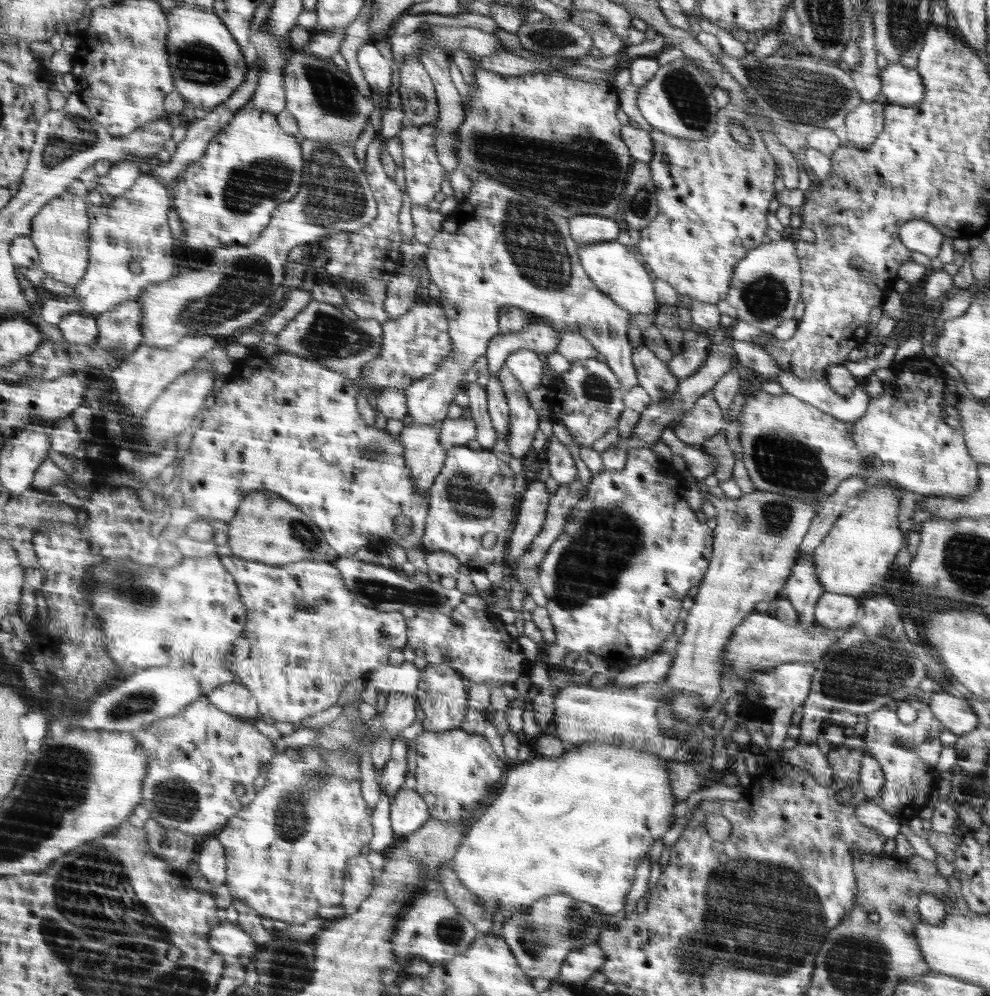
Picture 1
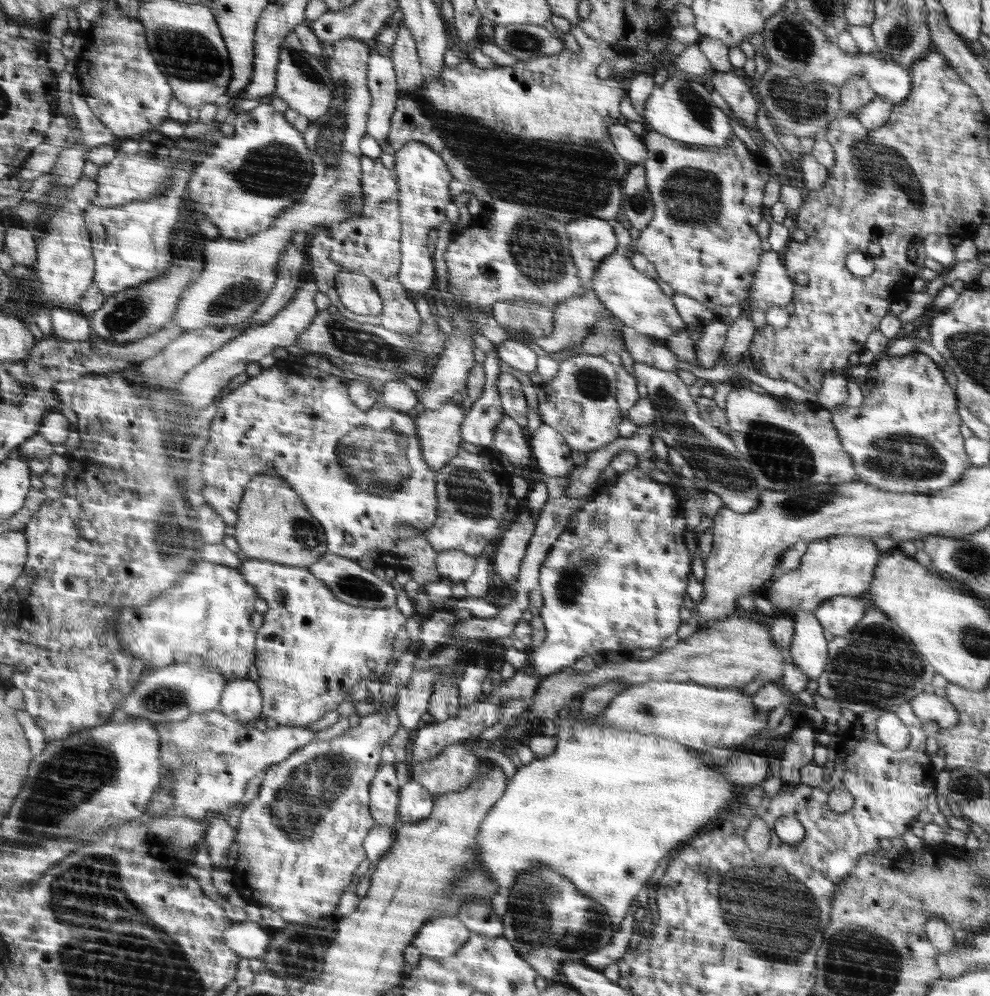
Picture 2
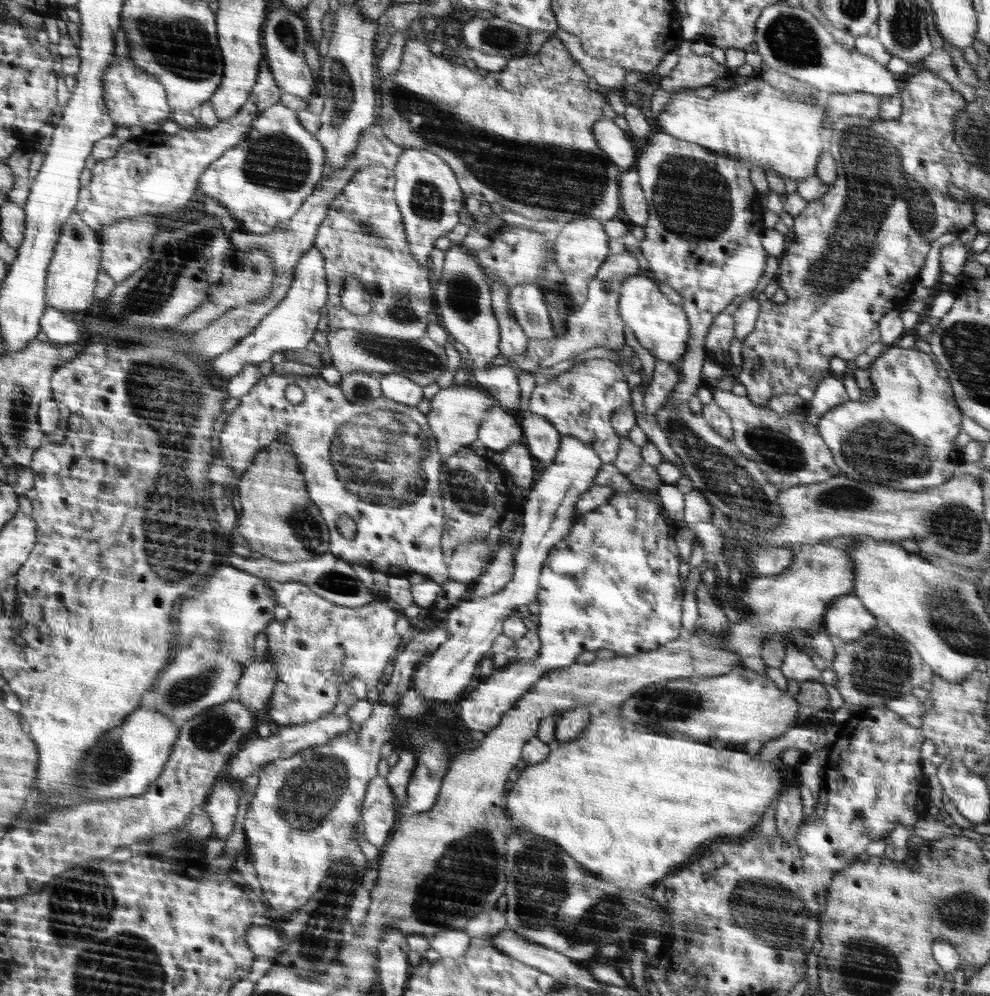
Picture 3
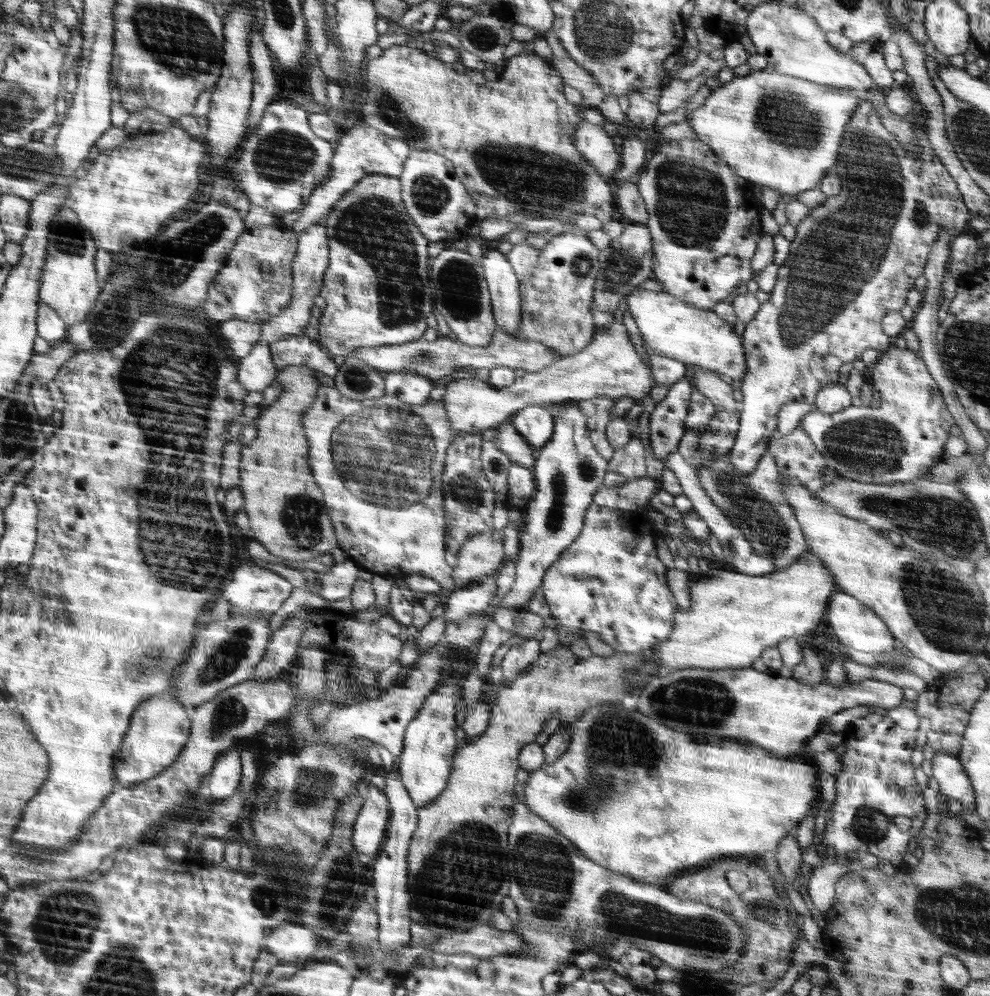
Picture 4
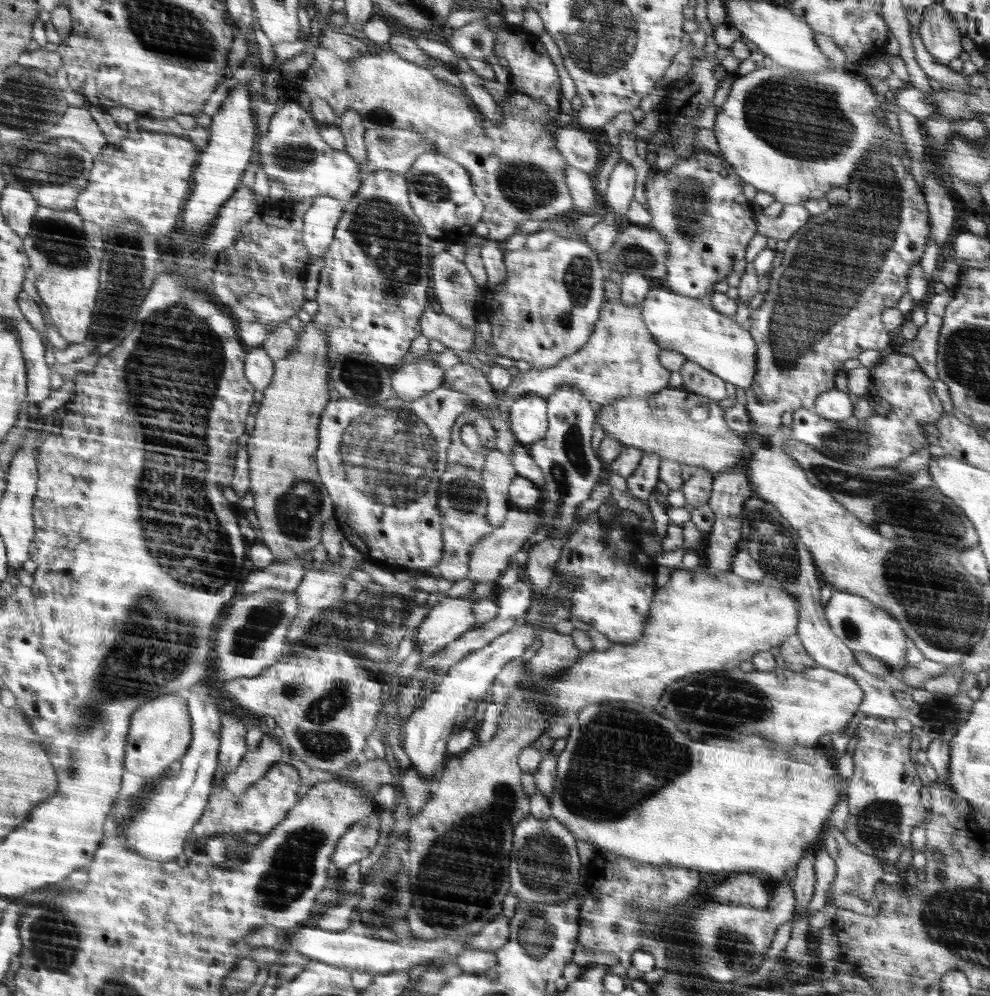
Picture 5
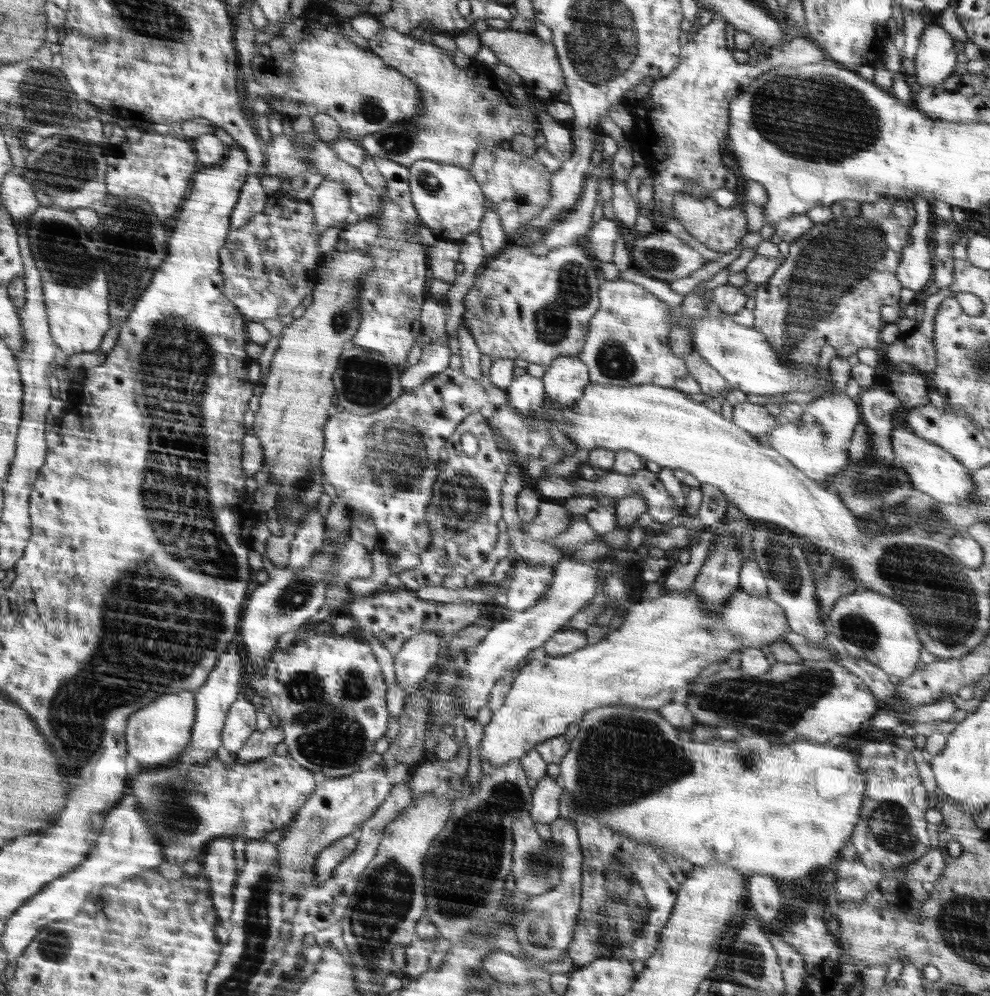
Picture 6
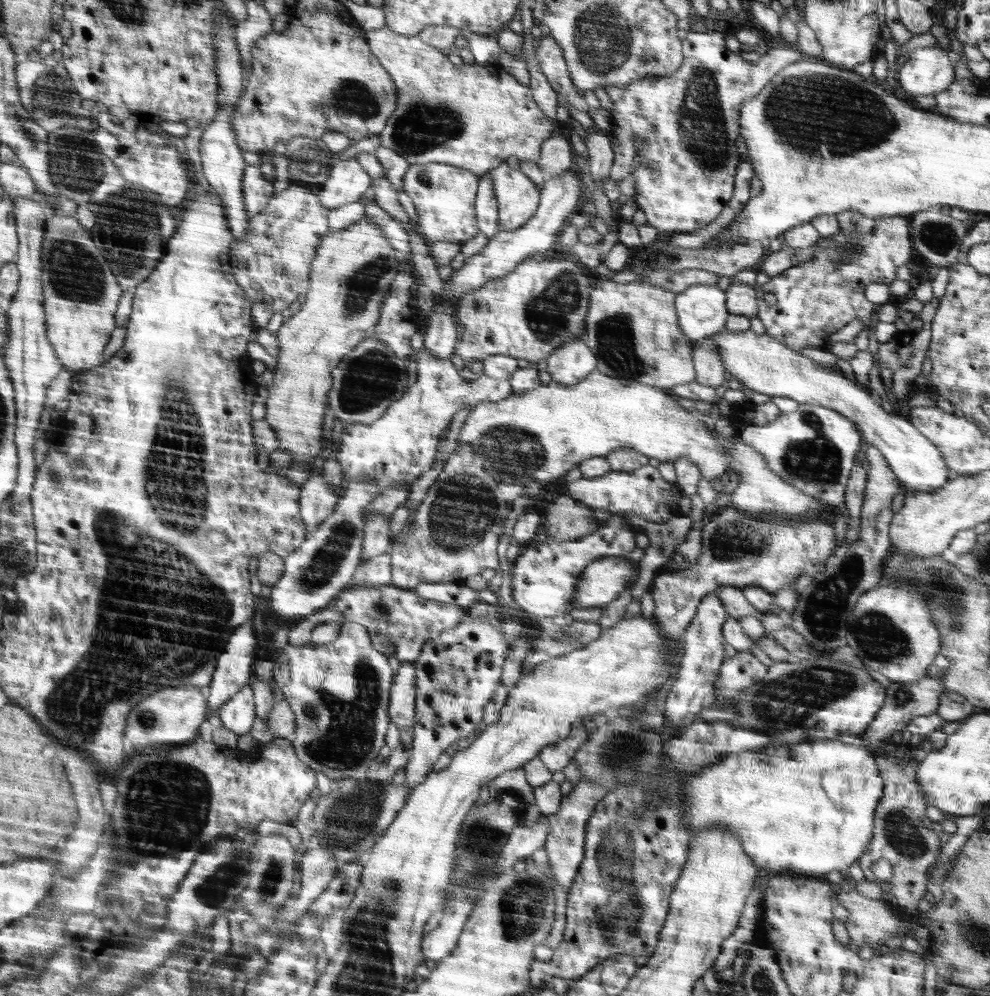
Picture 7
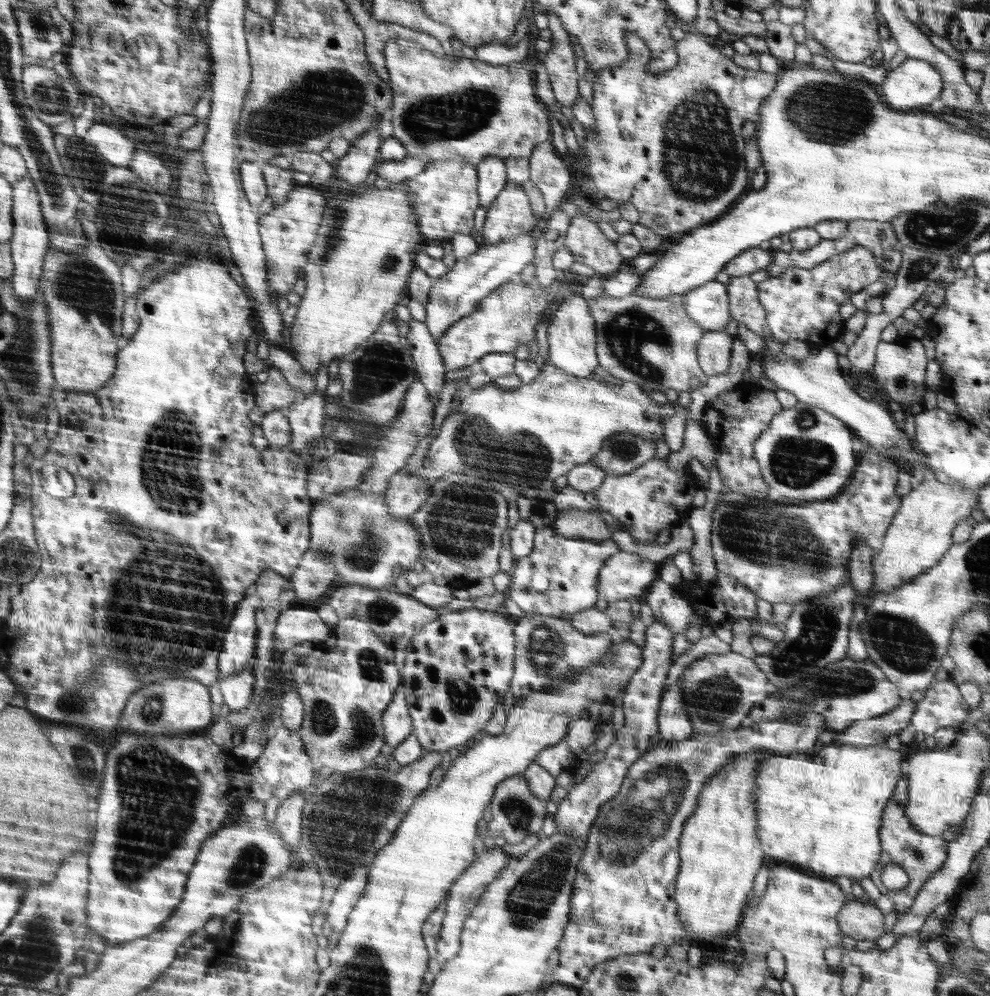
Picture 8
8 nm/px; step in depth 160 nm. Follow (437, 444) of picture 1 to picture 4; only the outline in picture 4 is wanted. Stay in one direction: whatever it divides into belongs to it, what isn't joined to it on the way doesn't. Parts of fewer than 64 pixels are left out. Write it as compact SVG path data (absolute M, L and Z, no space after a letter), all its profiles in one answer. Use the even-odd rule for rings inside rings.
M619 318L597 330L596 336L580 353L560 357L542 370L518 377L504 388L493 387L485 381L469 377L451 381L446 386L442 402L451 422L452 434L459 437L493 428L527 406L545 406L574 398L590 400L601 396L611 398L613 402L622 396L629 396L637 402L643 396L649 396L655 385L651 368L638 354L628 329Z

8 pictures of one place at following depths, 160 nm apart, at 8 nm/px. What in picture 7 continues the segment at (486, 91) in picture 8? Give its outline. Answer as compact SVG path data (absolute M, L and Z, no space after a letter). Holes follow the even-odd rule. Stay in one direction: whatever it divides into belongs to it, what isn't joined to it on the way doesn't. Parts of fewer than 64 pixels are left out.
M386 26L365 33L370 50L392 75L397 87L396 109L378 134L380 147L397 151L410 165L442 163L466 169L478 176L501 166L509 156L515 156L520 161L536 161L541 156L541 146L546 138L550 138L554 124L538 110L530 88L502 70L498 63L454 65L448 59L448 51L422 42L419 35L398 34Z

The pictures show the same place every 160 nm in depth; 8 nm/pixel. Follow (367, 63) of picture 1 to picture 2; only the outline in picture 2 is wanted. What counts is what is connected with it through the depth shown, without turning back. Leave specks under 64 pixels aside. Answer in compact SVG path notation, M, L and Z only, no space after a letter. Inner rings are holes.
M377 51L369 60L369 91L373 98L369 110L368 133L381 145L386 143L390 132L392 113L398 100L398 83L390 54Z

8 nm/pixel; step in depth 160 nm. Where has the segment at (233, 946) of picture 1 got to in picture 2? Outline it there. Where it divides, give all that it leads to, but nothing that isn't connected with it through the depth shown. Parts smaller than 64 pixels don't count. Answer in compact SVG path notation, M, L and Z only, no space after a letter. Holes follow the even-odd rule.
M240 922L230 926L230 946L246 958L258 958L266 952L270 936L254 922Z

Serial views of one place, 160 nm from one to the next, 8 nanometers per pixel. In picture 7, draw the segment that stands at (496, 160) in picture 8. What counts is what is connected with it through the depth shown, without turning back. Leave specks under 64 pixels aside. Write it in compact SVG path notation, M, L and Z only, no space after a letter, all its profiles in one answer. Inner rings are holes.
M488 173L480 175L480 185L476 194L475 207L478 217L480 233L486 238L494 238L500 232L498 229L498 204L494 190L492 190L492 178Z

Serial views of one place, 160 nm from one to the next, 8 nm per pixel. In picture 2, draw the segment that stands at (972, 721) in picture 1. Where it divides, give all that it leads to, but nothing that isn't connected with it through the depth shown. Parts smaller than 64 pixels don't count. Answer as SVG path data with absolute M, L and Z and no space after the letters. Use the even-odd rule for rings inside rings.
M921 693L910 702L912 713L922 720L922 725L934 722L941 729L951 728L960 722L960 717L952 703L945 697L941 698L935 694Z

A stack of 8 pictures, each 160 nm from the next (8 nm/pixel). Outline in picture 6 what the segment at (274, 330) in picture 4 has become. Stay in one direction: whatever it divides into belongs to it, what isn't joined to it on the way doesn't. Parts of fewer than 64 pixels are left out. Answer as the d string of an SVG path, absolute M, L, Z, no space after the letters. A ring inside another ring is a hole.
M322 182L309 199L314 211L314 228L323 232L348 220L351 215L350 192L344 185L336 182Z

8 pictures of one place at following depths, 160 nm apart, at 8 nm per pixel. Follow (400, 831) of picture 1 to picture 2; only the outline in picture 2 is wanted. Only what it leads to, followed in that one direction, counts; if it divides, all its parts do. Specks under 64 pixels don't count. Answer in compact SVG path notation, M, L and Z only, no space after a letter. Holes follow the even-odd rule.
M416 780L404 784L399 791L397 826L414 824L428 818L432 812L434 798Z

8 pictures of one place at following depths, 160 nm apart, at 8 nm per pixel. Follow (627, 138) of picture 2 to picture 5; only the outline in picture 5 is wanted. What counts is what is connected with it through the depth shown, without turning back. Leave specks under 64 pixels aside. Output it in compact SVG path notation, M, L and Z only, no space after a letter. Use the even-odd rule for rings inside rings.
M574 123L556 130L554 137L555 147L566 159L569 167L589 175L600 168L600 152L596 148L594 134L588 134Z

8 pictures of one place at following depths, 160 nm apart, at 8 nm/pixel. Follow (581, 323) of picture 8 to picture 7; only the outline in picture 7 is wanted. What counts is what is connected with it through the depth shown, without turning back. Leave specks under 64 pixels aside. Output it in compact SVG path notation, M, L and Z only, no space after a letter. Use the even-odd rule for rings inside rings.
M576 337L558 346L546 357L552 380L563 385L577 385L597 368L597 355L582 338Z

